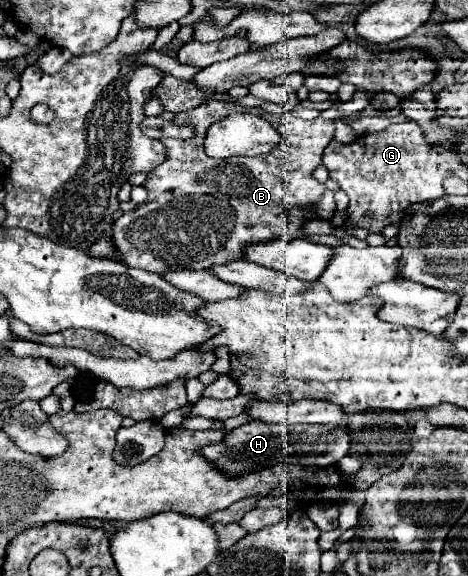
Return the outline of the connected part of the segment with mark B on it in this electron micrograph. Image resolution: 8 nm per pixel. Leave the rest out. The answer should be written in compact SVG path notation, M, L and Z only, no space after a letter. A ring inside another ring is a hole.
M209 99L191 111L177 113L173 123L189 125L197 133L187 141L161 139L167 147L167 157L143 183L147 201L123 213L113 223L111 237L125 265L151 273L181 269L201 271L243 259L247 245L273 239L291 241L305 235L303 223L313 219L315 205L323 199L325 191L325 185L313 179L313 171L321 165L323 149L333 139L333 121L323 117L305 121L291 113L269 115L261 109ZM235 111L251 113L271 123L281 135L279 145L259 157L207 157L203 151L207 129Z

